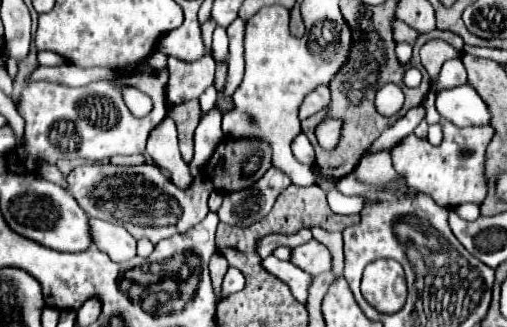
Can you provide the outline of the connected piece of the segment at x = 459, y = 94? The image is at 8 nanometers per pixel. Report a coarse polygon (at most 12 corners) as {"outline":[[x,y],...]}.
{"outline":[[471,85],[439,91],[439,115],[457,127],[489,125]]}

